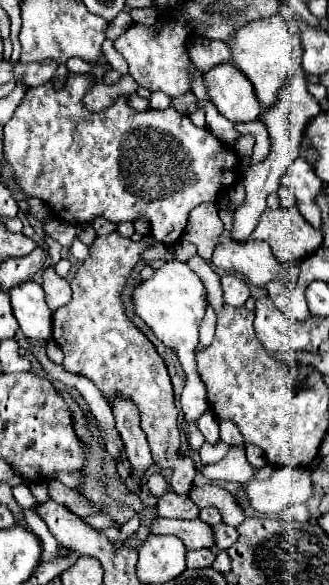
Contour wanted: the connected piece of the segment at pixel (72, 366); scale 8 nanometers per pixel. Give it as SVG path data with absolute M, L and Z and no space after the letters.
M117 232L99 236L91 246L91 258L83 262L71 280L73 300L53 314L53 340L65 352L65 370L93 380L107 400L111 400L113 392L119 392L139 406L141 428L147 434L155 464L161 470L173 470L171 486L177 494L189 494L197 470L193 458L181 456L177 450L181 434L177 428L177 408L173 404L173 386L167 366L151 340L127 318L123 304L123 290L135 264L141 262L141 254L155 244L159 242L155 242L151 234L143 236L139 242L123 238Z

